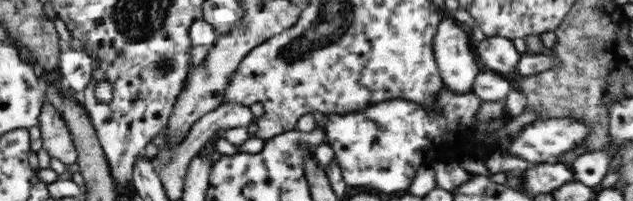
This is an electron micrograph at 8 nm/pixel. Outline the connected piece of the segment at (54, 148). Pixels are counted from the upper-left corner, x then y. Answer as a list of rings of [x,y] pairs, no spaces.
[[[47,101],[40,112],[38,122],[42,130],[43,147],[48,151],[50,157],[57,157],[66,166],[77,163],[77,149],[68,128],[58,112]]]

